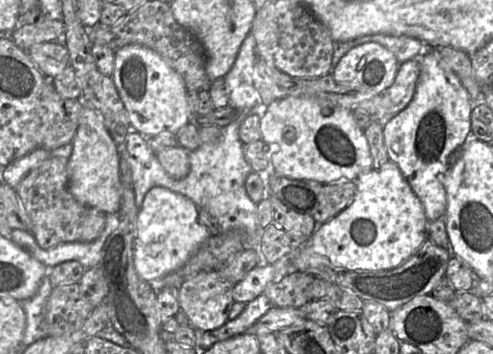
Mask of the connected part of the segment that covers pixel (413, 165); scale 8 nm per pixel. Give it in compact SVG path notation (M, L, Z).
M426 48L419 58L420 75L411 102L383 124L384 144L389 160L394 162L408 181L414 193L421 200L429 222L445 217L447 206L446 176L451 167L451 153L461 148L465 140L472 140L471 111L474 104L467 89L452 71L439 64L434 52Z

